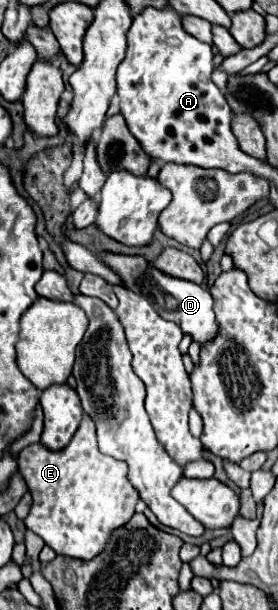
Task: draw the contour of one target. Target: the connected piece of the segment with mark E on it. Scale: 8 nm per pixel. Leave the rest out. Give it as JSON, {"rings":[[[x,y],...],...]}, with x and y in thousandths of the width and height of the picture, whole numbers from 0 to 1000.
{"rings":[[[302,680],[259,723],[209,739],[151,726],[101,730],[65,746],[65,766],[115,808],[115,831],[86,851],[94,864],[144,877],[209,910],[331,916],[381,893],[403,867],[468,854],[496,825],[496,805],[460,785],[460,762],[360,743],[345,693]]]}

